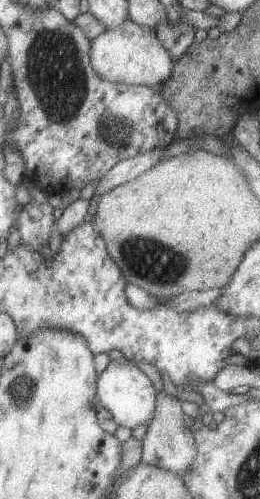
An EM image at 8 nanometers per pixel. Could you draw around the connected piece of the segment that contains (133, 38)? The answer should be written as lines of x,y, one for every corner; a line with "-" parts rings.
130,19
120,29
108,30
93,40
93,62
102,79
131,86
164,85
174,75
177,59
162,43
157,30

